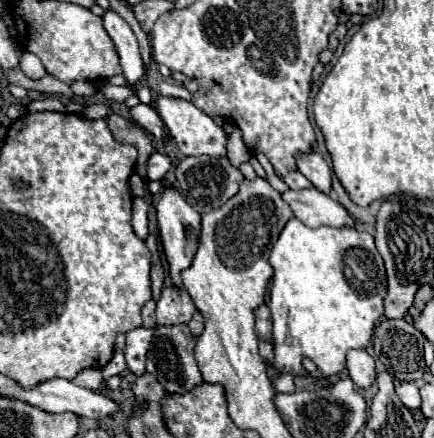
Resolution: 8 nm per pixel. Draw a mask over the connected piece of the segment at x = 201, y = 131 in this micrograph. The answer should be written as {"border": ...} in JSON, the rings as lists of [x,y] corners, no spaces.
{"border":[[[158,97],[156,111],[162,117],[162,121],[166,123],[174,143],[178,145],[178,149],[184,155],[210,155],[216,159],[226,157],[226,133],[224,133],[224,129],[220,125],[216,125],[212,121],[212,117],[208,117],[206,113],[196,109],[190,101],[176,99],[176,97]]]}

